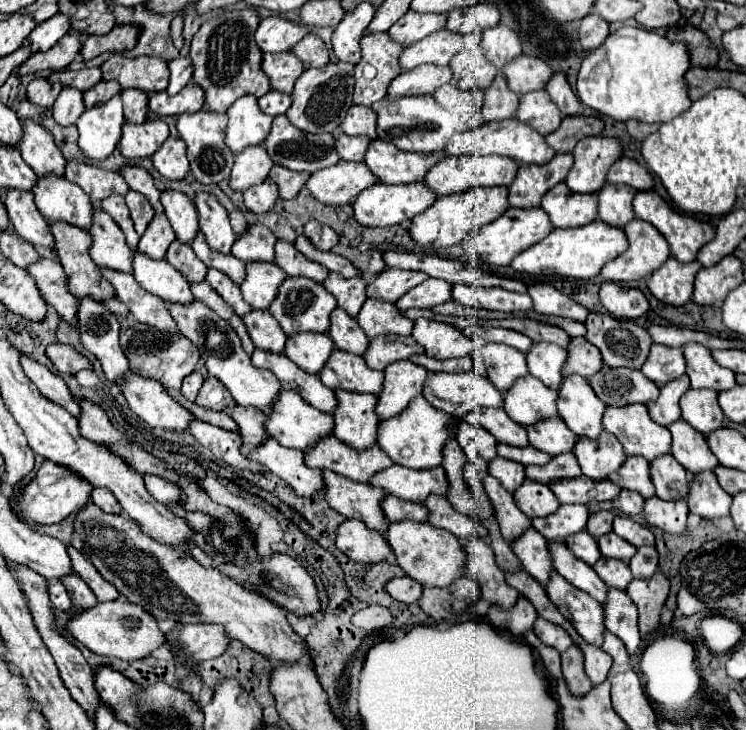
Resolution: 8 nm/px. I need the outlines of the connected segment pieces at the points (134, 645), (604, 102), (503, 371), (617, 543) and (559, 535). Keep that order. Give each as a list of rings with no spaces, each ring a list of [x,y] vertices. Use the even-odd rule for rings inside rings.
[[[105,601],[85,611],[75,611],[69,617],[65,631],[69,631],[69,635],[73,635],[79,643],[83,643],[93,653],[125,659],[125,661],[147,657],[151,651],[155,651],[165,643],[165,637],[157,627],[155,619],[143,607],[137,607],[133,603],[121,603],[121,601]]]
[[[621,27],[585,57],[579,69],[577,95],[581,103],[615,121],[637,119],[645,123],[665,123],[691,107],[683,81],[687,69],[689,55],[685,45],[671,43],[641,27]]]
[[[487,343],[479,351],[475,351],[475,361],[487,365],[487,377],[499,391],[509,391],[513,383],[525,375],[529,375],[525,355],[509,345]]]
[[[609,533],[609,535],[603,535],[601,539],[597,539],[597,545],[599,545],[599,551],[603,557],[609,557],[609,559],[621,559],[623,563],[627,563],[635,553],[637,549],[629,543],[625,543],[625,539],[617,537],[615,533]]]
[[[561,505],[553,515],[533,519],[533,529],[547,541],[565,541],[569,535],[583,531],[587,519],[589,513],[585,505]]]

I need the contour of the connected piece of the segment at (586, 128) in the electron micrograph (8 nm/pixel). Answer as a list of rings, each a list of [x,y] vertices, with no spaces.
[[[571,115],[561,121],[561,127],[545,137],[547,145],[555,153],[571,153],[583,137],[599,135],[603,131],[603,121],[599,117],[585,117],[585,115]]]

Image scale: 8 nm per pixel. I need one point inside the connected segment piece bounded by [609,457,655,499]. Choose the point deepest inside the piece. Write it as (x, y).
(634, 475)

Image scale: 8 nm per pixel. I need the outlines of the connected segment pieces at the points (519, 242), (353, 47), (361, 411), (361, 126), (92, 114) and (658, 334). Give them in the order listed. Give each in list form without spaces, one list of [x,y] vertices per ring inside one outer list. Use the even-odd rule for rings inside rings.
[[[537,207],[537,209],[507,209],[493,223],[489,223],[489,225],[481,227],[479,231],[467,235],[461,241],[461,245],[463,245],[465,251],[479,255],[489,265],[509,265],[517,253],[521,253],[527,247],[545,239],[551,233],[551,229],[553,229],[551,221],[541,207]]]
[[[359,3],[353,11],[347,11],[343,21],[337,25],[335,33],[333,33],[333,53],[339,61],[357,65],[361,59],[361,49],[359,49],[359,41],[365,35],[367,25],[373,19],[373,5],[369,3]]]
[[[337,391],[335,395],[339,399],[339,407],[333,415],[333,435],[355,451],[367,451],[377,443],[377,397],[349,391]]]
[[[353,105],[347,111],[347,117],[343,121],[343,131],[347,135],[365,135],[369,139],[379,139],[377,135],[377,111],[375,107],[363,107]]]
[[[119,95],[103,105],[87,109],[77,121],[81,153],[93,161],[105,161],[121,139],[123,123],[125,117]]]
[[[651,325],[647,329],[653,337],[655,343],[665,345],[665,347],[685,347],[687,343],[701,343],[705,345],[705,335],[699,335],[703,331],[691,331],[691,329],[681,329],[681,327],[663,327],[663,325]]]

